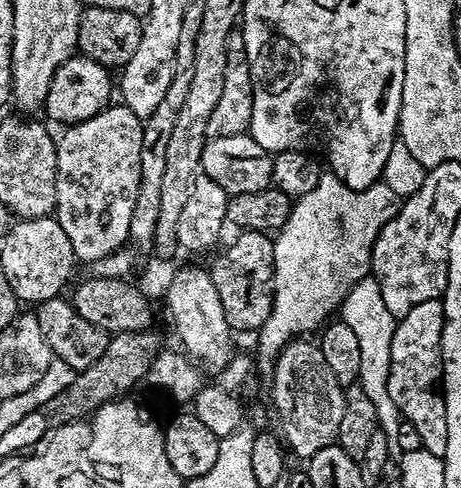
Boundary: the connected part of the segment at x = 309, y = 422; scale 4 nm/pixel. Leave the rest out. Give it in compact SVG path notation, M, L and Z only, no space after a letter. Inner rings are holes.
M293 339L284 346L276 359L276 370L274 371L274 383L271 408L276 408L280 416L280 425L284 428L283 440L287 448L292 449L301 459L313 457L322 447L333 444L336 440L338 423L342 423L342 411L344 410L344 389L334 379L334 371L326 364L322 356L319 344L306 341L308 339Z

